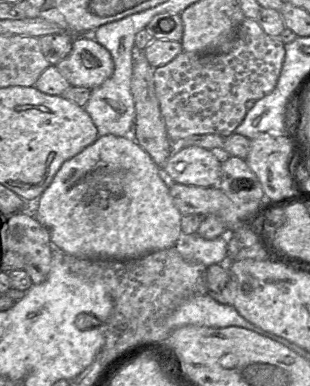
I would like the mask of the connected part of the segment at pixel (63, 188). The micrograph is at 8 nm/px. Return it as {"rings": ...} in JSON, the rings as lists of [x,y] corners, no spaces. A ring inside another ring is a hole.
{"rings":[[[100,136],[74,157],[66,160],[51,184],[32,204],[32,215],[48,229],[54,247],[77,258],[132,260],[175,246],[182,235],[182,214],[169,193],[170,183],[216,187],[221,176],[222,155],[198,146],[174,150],[160,169],[131,136]]]}

